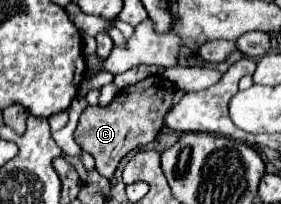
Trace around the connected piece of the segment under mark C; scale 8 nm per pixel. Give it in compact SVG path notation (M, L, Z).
M154 74L132 86L122 88L116 98L106 108L86 108L80 116L78 128L74 132L76 144L94 156L96 170L104 178L112 178L118 162L132 150L146 146L156 138L164 126L164 116L172 108L172 98L178 92L176 84L168 78Z

